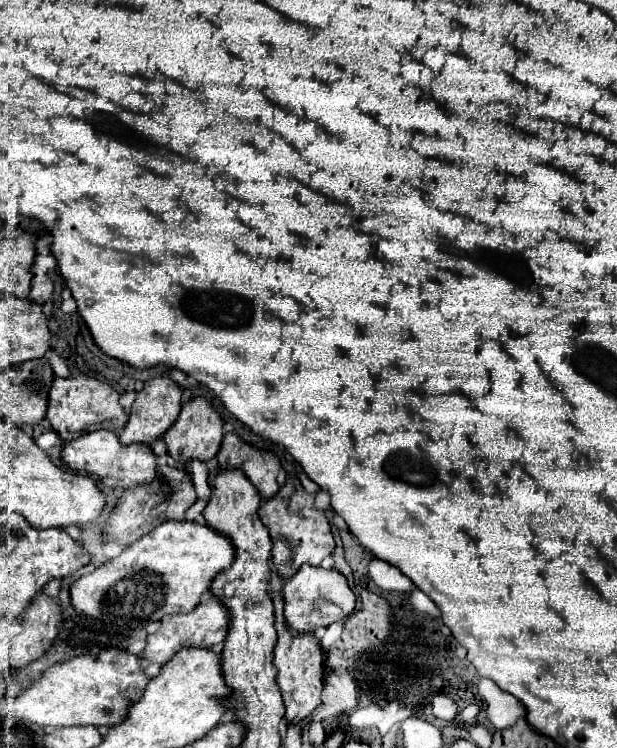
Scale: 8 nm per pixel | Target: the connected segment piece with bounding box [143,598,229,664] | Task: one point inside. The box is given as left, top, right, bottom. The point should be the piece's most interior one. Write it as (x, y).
(206, 627)

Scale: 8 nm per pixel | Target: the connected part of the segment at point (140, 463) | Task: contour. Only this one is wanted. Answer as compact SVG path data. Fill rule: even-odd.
M97 430L67 442L61 450L61 460L75 472L93 476L105 488L135 488L137 484L149 484L155 478L155 454L147 444L121 444L115 432Z

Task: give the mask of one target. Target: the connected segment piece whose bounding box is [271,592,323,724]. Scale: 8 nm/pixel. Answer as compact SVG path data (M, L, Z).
M271 592L273 604L275 604L275 630L277 630L277 644L275 644L275 668L279 670L279 686L285 702L285 720L287 724L299 724L303 718L311 716L311 712L321 704L319 696L323 690L323 650L315 642L313 634L291 634L285 626L283 618L283 598L281 592Z

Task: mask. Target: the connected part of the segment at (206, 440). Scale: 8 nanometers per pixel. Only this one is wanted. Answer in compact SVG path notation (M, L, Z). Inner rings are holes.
M193 398L187 404L183 404L177 422L163 436L169 456L179 464L185 464L189 460L215 458L221 446L221 438L223 438L223 420L205 398Z

